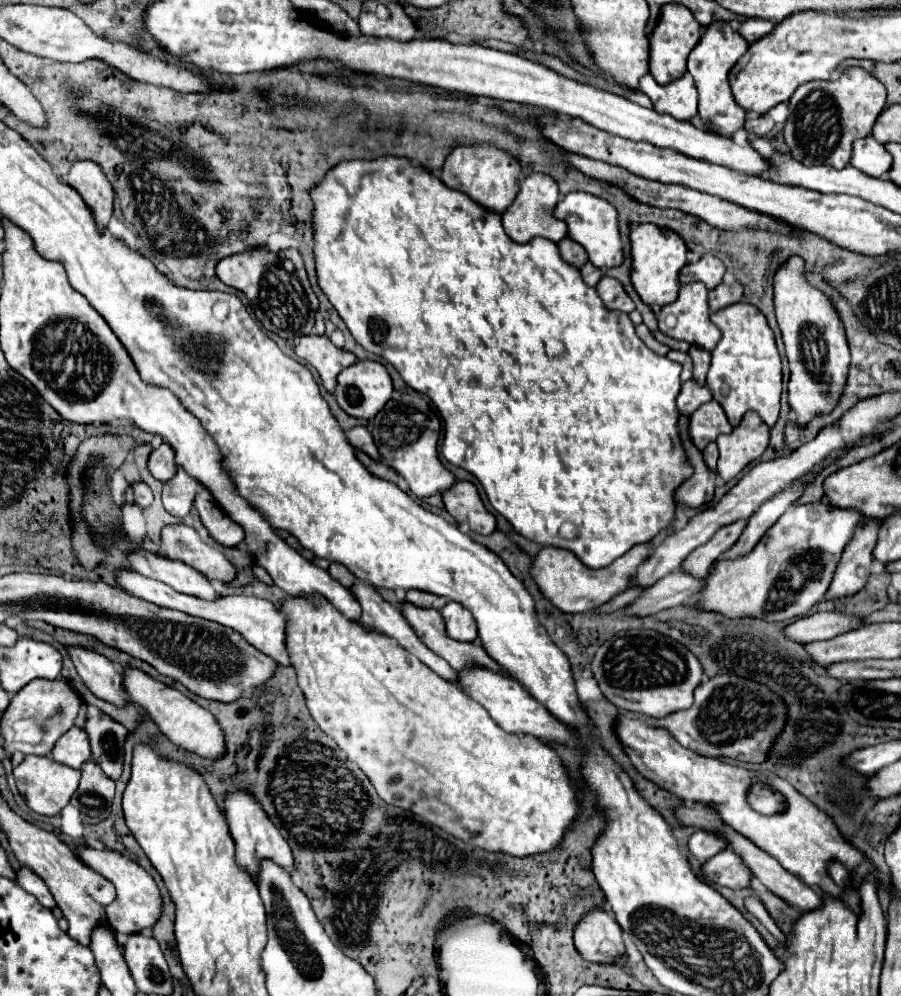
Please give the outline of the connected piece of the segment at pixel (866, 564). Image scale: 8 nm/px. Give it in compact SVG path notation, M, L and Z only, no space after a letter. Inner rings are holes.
M864 522L856 530L852 542L848 544L838 562L832 584L824 596L826 600L852 596L864 588L870 576L870 564L876 540L878 540L878 522Z

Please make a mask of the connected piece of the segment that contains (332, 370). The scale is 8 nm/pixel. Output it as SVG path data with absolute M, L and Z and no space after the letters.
M304 336L298 340L294 352L300 360L318 370L322 386L328 392L336 388L338 372L356 362L356 356L352 352L336 348L326 336Z

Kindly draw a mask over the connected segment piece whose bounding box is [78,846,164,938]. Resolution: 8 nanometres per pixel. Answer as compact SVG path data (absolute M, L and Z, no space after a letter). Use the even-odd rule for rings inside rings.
M80 846L78 856L88 868L102 874L106 880L110 880L116 886L116 894L118 894L116 902L110 904L110 908L106 908L106 914L110 916L110 924L116 928L118 934L126 938L130 934L138 934L142 930L150 930L156 926L156 922L162 916L164 902L162 902L160 888L144 868L140 868L136 862L124 858L118 852L104 852L88 846Z

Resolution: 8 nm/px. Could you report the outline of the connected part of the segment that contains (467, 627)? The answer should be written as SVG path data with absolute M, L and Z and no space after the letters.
M448 602L442 610L444 622L446 622L446 632L454 640L468 640L474 642L478 638L474 618L470 616L470 610L462 608L458 602Z

